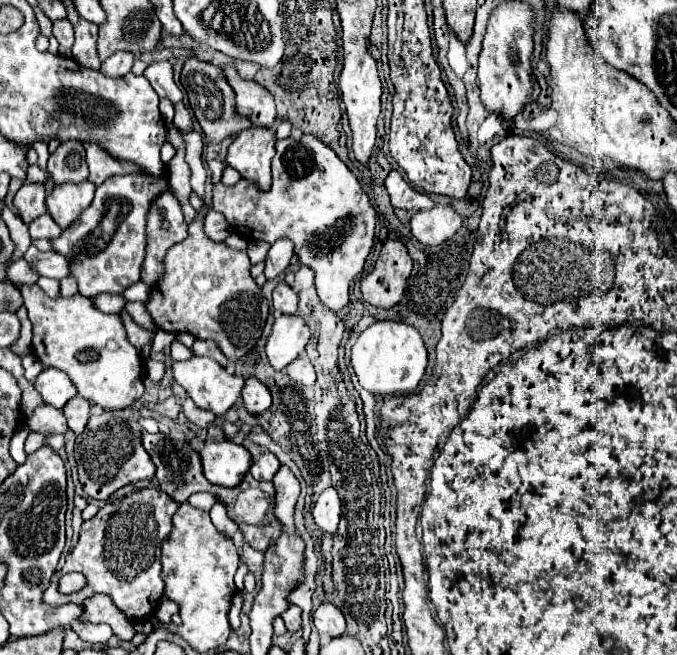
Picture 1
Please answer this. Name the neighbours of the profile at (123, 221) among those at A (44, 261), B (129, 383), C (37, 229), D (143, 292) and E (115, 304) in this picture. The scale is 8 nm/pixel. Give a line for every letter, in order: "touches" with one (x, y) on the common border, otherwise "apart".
A: touches (63, 257)
B: touches (85, 296)
C: touches (57, 236)
D: touches (131, 285)
E: touches (107, 293)

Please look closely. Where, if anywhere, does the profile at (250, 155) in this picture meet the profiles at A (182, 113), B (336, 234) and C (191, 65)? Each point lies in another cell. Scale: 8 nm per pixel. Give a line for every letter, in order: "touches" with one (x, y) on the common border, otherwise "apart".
A: apart
B: touches (270, 172)
C: touches (243, 130)

